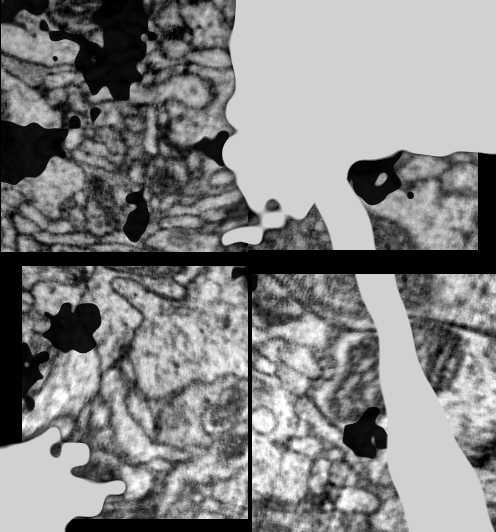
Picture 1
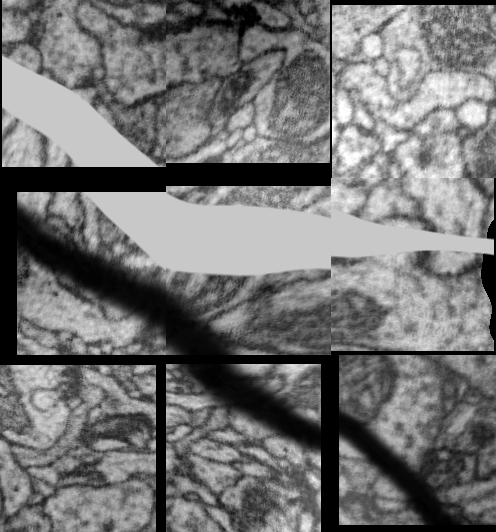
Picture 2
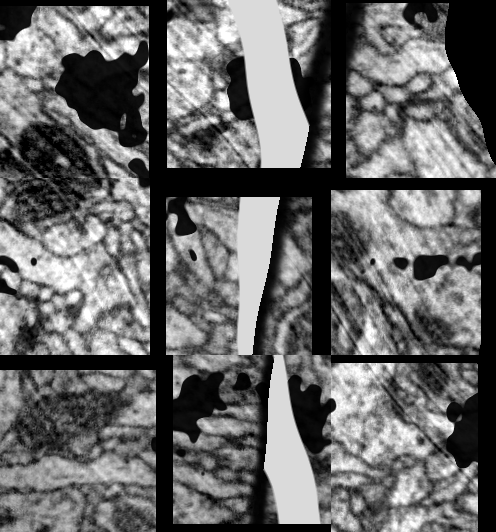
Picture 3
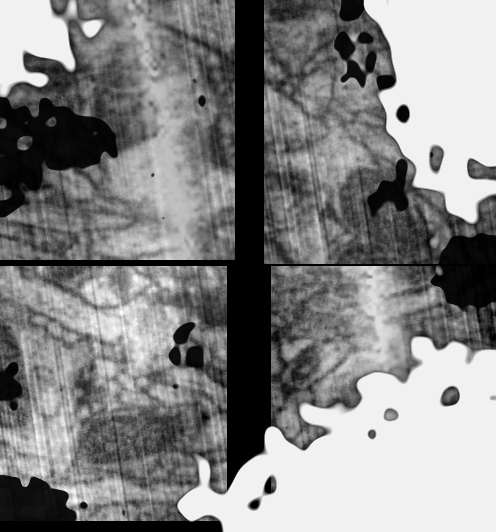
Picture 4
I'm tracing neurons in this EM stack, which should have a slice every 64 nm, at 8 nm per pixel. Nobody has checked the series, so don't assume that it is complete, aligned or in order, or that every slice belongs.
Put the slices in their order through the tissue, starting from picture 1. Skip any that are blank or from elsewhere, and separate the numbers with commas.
1, 2, 3, 4

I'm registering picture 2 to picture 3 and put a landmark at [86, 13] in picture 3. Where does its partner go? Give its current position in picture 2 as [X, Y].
[130, 17]

